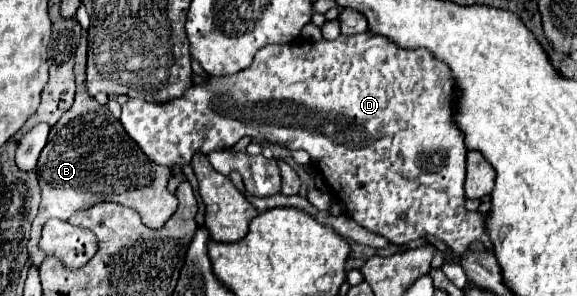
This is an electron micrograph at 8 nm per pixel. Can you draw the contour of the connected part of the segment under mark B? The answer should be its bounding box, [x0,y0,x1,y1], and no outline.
[28,32,178,264]

